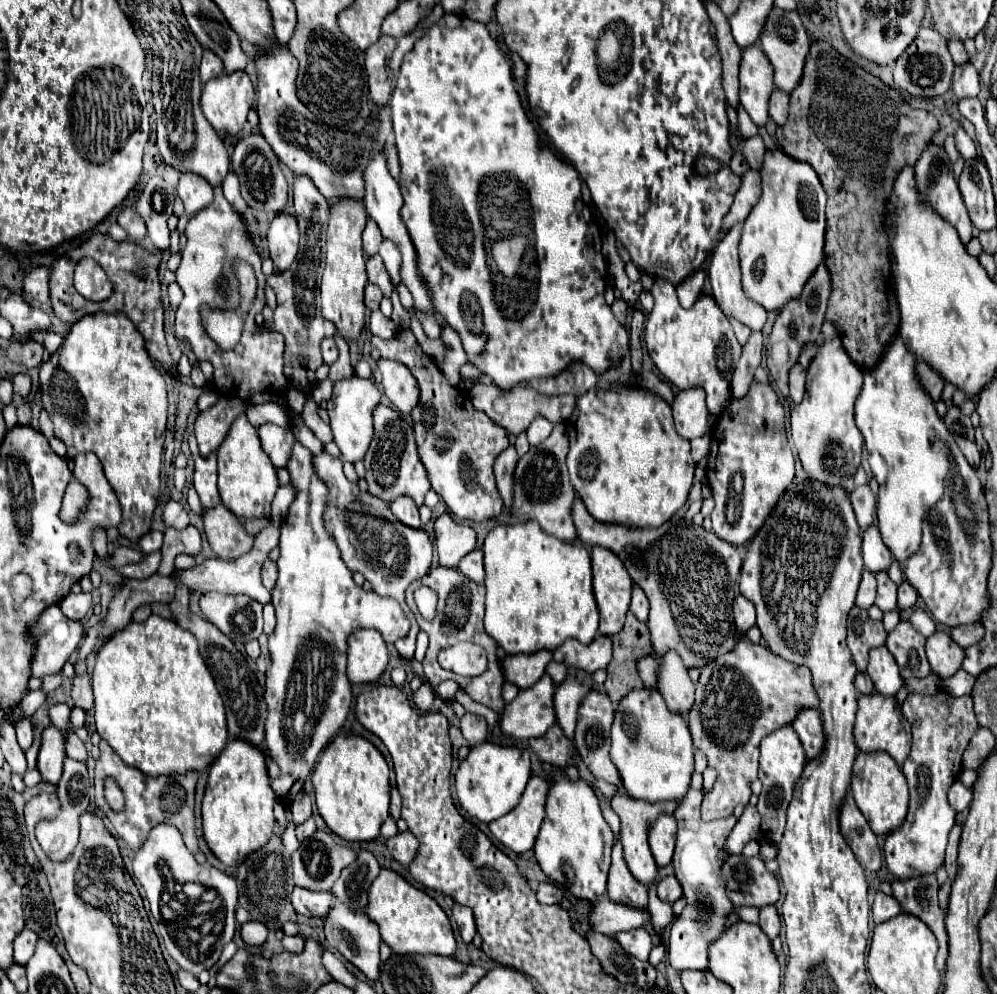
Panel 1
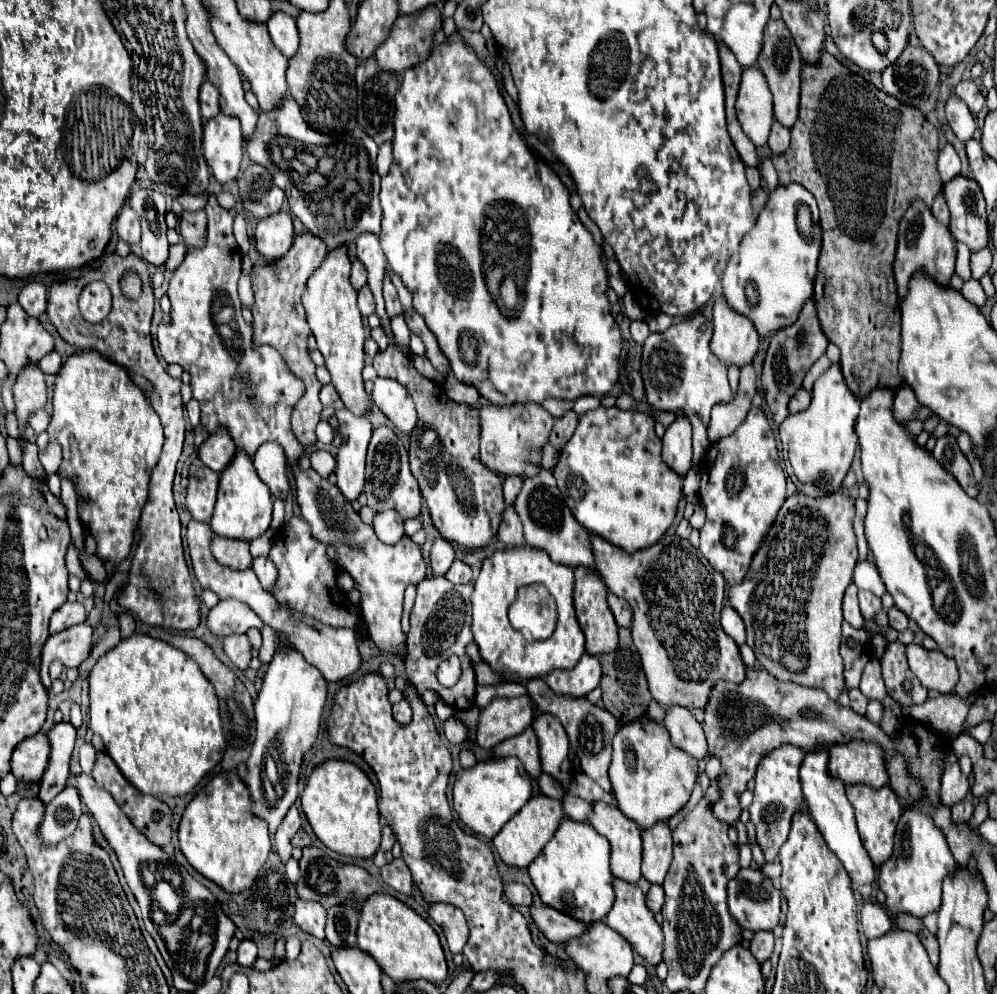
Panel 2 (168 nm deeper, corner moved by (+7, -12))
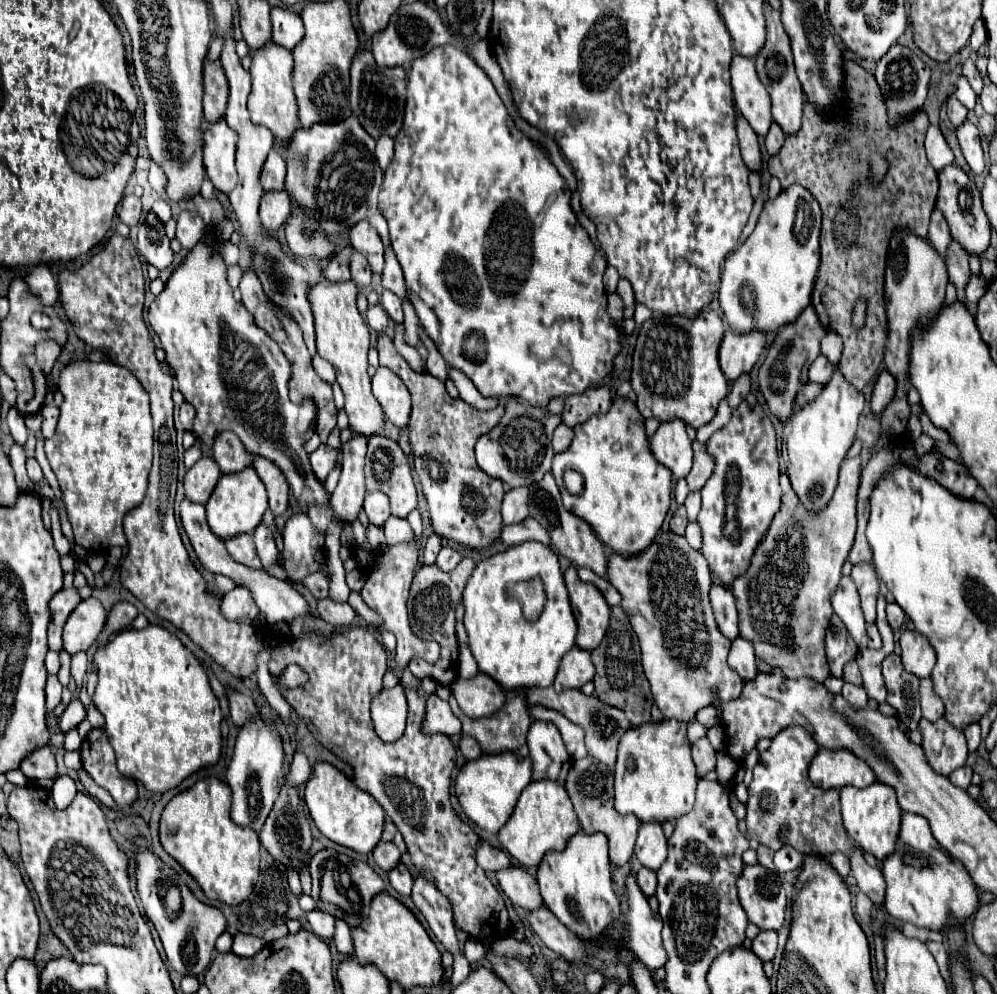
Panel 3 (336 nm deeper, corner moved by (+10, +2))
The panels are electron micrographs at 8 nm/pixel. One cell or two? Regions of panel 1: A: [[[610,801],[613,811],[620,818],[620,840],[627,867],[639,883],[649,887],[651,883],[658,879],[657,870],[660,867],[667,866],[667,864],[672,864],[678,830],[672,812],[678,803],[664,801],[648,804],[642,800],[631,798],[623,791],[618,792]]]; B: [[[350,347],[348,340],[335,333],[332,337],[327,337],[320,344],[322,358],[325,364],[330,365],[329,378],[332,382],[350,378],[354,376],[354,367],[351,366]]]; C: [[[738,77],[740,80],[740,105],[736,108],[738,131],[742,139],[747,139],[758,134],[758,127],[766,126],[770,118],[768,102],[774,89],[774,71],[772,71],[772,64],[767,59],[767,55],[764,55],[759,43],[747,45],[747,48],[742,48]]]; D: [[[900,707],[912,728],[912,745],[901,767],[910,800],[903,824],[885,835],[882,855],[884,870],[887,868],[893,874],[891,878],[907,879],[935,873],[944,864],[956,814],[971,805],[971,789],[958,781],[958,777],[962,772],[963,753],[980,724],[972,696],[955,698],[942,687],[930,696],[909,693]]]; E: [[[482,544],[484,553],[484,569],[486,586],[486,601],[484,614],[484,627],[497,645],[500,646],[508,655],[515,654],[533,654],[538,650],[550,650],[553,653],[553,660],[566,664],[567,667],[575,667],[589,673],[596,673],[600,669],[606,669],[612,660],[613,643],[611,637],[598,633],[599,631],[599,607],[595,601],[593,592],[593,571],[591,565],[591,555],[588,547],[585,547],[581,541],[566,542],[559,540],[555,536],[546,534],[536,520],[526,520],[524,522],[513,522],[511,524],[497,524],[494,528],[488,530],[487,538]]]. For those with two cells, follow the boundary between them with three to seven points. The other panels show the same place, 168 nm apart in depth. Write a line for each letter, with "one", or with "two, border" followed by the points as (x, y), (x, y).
A: two, border (671, 815), (660, 815), (652, 823), (648, 833), (648, 846), (659, 867)
B: two, border (332, 337), (338, 349), (338, 356), (330, 365)
C: two, border (740, 104), (749, 116), (757, 127)
D: two, border (957, 781), (947, 791), (947, 802), (956, 813)
E: two, border (598, 633), (584, 643), (574, 637), (569, 637), (552, 651)

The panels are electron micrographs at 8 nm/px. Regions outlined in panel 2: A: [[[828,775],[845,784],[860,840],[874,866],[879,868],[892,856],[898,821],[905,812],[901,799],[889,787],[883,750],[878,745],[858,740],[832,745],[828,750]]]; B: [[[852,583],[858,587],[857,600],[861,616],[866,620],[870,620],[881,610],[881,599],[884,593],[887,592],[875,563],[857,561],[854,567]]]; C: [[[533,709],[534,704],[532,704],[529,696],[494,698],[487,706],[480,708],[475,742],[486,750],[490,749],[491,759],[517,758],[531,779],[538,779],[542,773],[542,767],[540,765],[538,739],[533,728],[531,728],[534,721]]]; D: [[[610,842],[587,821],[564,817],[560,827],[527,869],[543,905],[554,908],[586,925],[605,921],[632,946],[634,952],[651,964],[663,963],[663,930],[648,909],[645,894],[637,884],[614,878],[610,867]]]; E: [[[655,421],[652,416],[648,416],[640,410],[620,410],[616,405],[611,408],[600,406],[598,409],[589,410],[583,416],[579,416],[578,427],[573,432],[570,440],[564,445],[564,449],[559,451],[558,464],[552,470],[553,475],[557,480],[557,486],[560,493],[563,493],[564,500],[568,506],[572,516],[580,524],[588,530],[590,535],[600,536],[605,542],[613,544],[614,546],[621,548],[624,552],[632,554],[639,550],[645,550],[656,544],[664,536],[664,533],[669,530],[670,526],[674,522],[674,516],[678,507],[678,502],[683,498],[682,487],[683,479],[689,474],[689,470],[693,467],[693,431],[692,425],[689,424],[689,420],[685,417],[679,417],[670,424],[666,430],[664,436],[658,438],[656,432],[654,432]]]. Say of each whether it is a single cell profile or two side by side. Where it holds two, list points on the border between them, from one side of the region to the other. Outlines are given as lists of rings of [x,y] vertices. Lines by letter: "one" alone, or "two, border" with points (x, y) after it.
A: two, border (888, 785), (872, 788), (863, 783), (855, 783), (846, 786)
B: two, border (858, 589), (868, 589), (881, 598)
C: two, border (530, 727), (526, 727), (518, 733), (508, 736), (490, 750)
D: two, border (614, 878), (612, 880), (613, 904), (605, 915), (605, 920)
E: two, border (661, 439), (661, 459), (682, 479)

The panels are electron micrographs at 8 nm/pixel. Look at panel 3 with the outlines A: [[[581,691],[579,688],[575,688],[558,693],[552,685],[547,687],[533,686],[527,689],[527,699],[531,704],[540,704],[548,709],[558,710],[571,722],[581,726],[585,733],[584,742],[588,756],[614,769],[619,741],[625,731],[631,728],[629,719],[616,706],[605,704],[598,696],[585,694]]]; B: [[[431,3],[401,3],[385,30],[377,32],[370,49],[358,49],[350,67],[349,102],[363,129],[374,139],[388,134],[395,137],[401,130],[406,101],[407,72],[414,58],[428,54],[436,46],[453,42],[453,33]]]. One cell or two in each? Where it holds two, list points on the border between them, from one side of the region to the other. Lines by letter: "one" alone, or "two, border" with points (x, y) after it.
A: one
B: two, border (370, 48), (373, 59), (379, 65), (407, 66)

